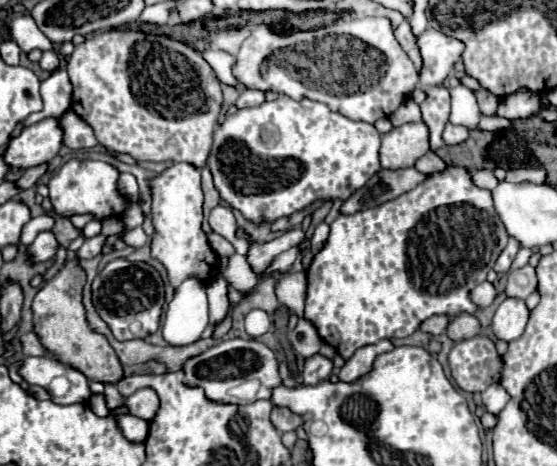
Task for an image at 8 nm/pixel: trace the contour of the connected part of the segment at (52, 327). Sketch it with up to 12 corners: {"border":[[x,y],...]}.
{"border":[[72,257],[32,301],[34,333],[88,381],[118,383],[122,363],[90,329],[86,273]]}

